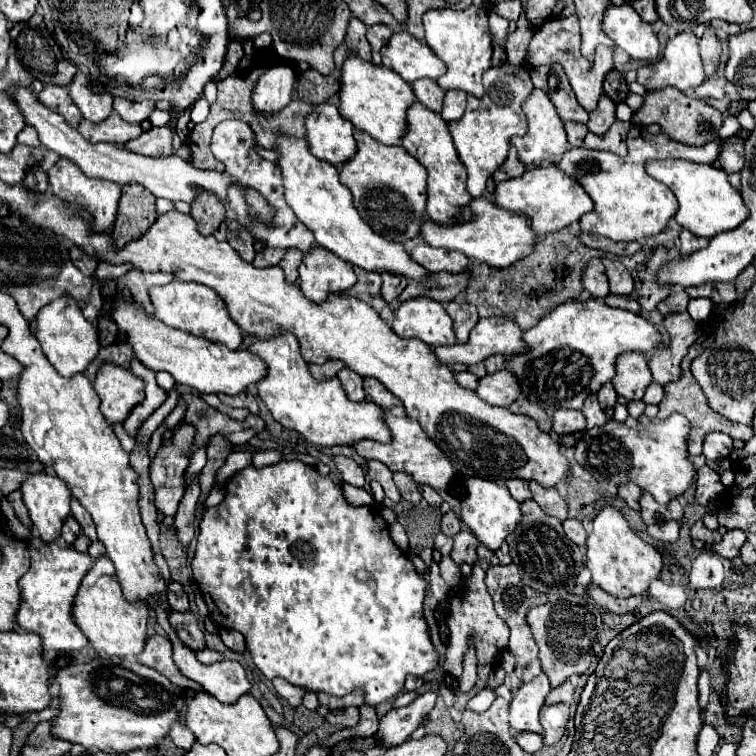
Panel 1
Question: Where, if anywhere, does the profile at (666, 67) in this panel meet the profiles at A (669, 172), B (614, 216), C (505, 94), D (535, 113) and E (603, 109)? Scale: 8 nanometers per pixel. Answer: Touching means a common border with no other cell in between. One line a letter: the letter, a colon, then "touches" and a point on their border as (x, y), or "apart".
A: apart
B: apart
C: apart
D: apart
E: apart

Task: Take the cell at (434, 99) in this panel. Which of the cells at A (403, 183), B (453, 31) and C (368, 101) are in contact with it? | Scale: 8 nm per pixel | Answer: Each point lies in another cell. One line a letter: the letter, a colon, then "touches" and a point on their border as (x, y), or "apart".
A: apart
B: touches (440, 86)
C: touches (414, 92)

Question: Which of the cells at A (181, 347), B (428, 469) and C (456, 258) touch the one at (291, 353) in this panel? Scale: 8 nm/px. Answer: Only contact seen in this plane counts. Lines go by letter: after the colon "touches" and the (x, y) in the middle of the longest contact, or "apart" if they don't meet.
A: touches (262, 360)
B: touches (377, 440)
C: apart

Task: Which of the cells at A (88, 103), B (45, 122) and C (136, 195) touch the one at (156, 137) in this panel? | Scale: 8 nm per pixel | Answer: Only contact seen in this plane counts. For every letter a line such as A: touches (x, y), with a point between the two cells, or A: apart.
A: apart
B: touches (145, 154)
C: apart

